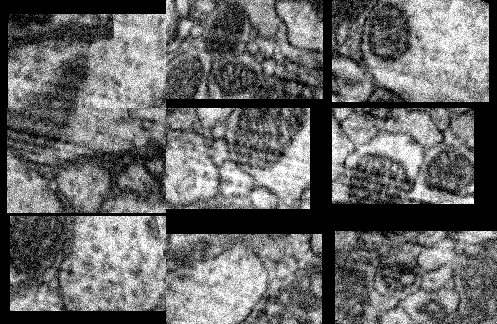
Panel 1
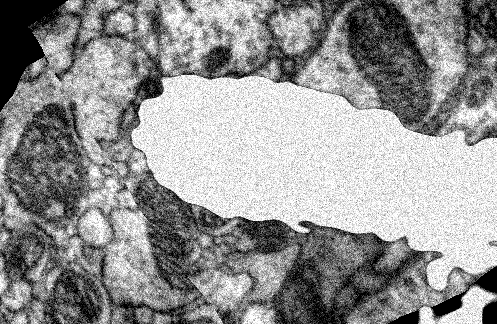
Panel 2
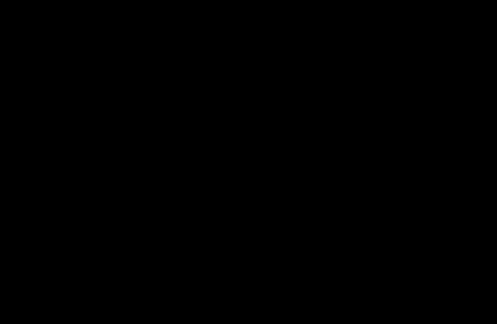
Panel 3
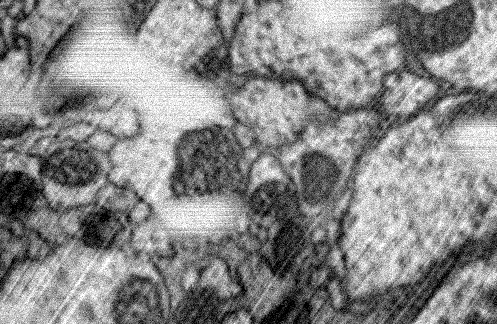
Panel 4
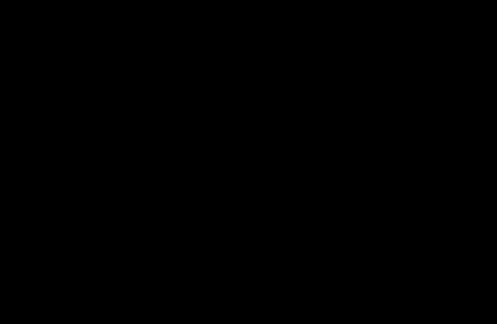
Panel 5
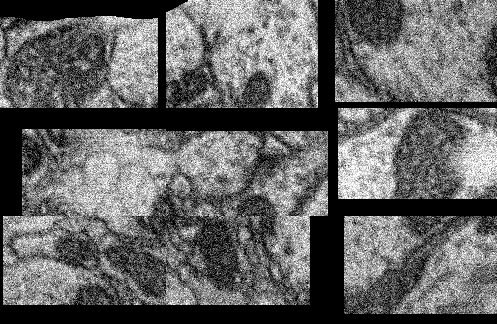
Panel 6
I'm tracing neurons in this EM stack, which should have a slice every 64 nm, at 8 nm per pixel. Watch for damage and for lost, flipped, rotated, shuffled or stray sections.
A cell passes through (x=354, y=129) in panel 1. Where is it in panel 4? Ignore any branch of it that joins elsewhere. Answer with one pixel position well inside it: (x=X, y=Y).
(x=115, y=198)

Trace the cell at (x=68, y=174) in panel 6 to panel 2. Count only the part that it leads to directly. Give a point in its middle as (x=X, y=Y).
(x=75, y=246)

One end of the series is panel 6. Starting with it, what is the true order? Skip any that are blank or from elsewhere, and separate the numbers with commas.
6, 2, 1, 4

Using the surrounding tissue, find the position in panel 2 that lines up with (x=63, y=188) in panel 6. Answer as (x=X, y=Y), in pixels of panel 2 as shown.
(x=68, y=263)

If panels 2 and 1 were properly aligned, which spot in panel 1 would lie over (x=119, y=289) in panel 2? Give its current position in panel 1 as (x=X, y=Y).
(x=338, y=149)

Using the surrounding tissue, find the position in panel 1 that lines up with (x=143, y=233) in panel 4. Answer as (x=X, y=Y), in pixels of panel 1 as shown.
(x=362, y=96)

